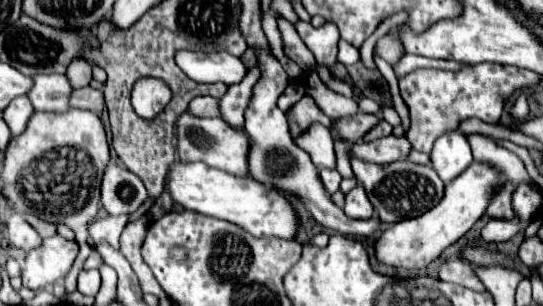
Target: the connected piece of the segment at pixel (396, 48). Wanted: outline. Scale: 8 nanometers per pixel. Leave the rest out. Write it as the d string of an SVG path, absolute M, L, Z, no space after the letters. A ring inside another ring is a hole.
M383 36L379 42L377 42L377 46L375 46L375 50L377 50L377 54L381 56L381 58L385 58L389 64L395 64L405 52L403 52L403 46L393 38L393 36Z

